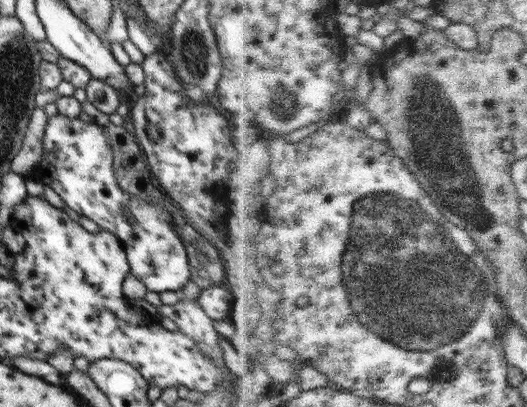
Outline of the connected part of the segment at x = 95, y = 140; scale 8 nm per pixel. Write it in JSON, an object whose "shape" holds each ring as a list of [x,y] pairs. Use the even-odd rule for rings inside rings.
{"shape":[[[58,113],[48,117],[42,143],[42,160],[30,174],[23,175],[25,180],[30,177],[34,178],[36,182],[50,186],[72,210],[87,216],[101,229],[115,234],[115,238],[118,238],[127,254],[131,274],[138,278],[150,292],[177,291],[180,293],[191,279],[191,270],[183,242],[174,231],[172,215],[166,214],[167,210],[154,204],[152,200],[144,200],[142,197],[138,198],[133,194],[128,194],[122,190],[121,186],[118,186],[114,174],[112,145],[108,141],[103,124],[95,120],[85,122],[78,117],[68,118]]]}

